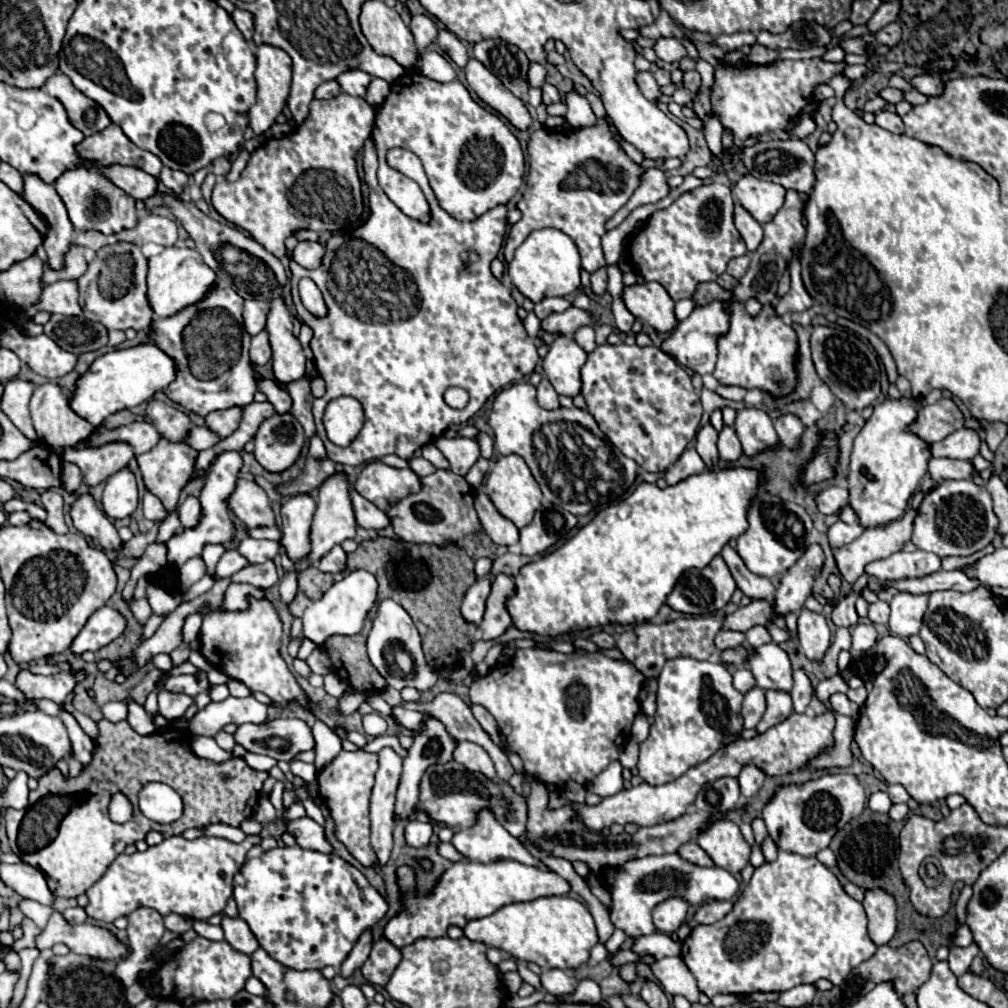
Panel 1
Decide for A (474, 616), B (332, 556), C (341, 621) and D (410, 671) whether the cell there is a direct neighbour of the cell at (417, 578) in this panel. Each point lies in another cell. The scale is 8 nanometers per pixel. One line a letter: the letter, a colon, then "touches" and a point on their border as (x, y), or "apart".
A: touches (460, 606)
B: touches (346, 564)
C: touches (371, 574)
D: touches (417, 632)

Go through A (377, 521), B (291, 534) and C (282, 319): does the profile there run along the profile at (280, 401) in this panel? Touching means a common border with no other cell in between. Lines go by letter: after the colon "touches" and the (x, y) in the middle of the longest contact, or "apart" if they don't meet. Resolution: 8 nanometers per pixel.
A: apart
B: apart
C: touches (280, 384)

